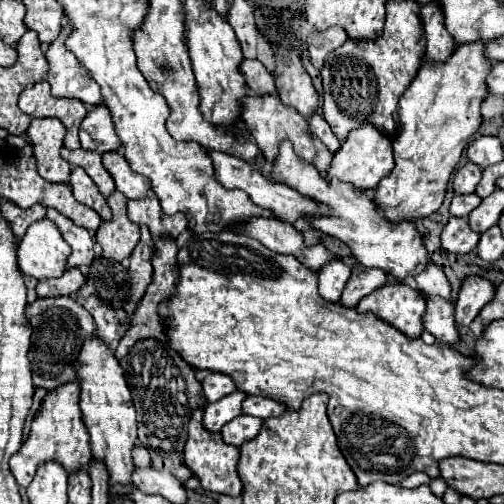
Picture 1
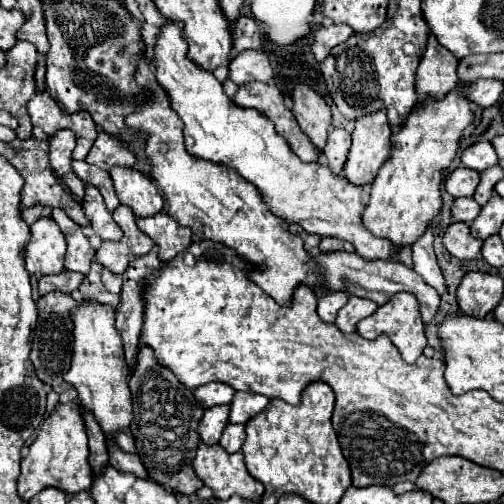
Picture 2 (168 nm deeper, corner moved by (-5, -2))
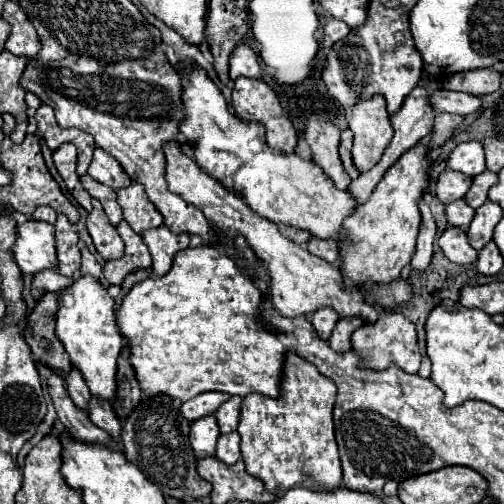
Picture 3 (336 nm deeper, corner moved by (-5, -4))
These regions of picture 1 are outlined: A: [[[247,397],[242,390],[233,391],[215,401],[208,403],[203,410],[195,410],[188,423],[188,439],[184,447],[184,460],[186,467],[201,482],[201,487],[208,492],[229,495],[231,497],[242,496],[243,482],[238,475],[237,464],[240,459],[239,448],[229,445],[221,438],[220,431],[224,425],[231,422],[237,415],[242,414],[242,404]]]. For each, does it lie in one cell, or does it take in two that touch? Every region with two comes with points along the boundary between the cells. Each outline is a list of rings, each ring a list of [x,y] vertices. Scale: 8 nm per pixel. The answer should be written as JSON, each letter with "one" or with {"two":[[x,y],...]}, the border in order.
{"A":{"two":[[203,410],[202,424],[209,431],[219,433]]}}

